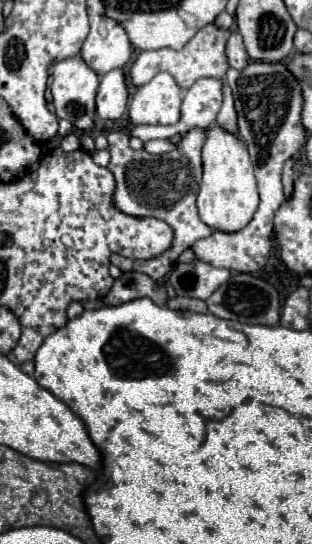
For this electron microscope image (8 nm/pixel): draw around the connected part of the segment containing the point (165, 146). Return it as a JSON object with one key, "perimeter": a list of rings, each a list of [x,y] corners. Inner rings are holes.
{"perimeter":[[[162,139],[162,141],[148,141],[146,143],[146,151],[150,153],[166,153],[172,151],[172,147],[176,147],[170,139]]]}

